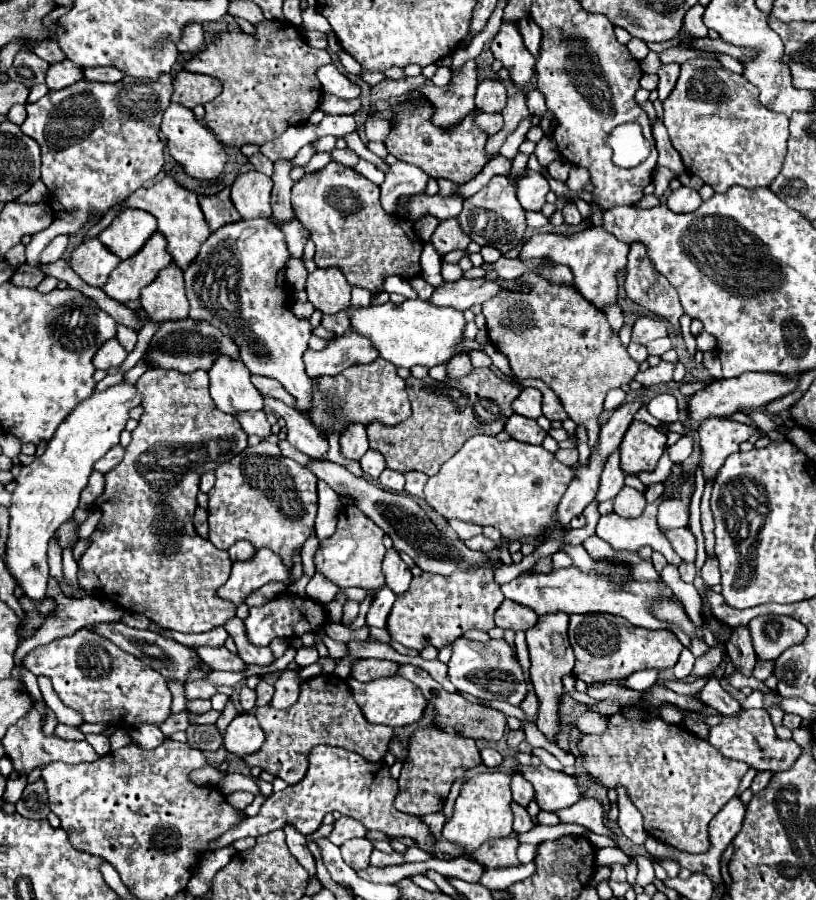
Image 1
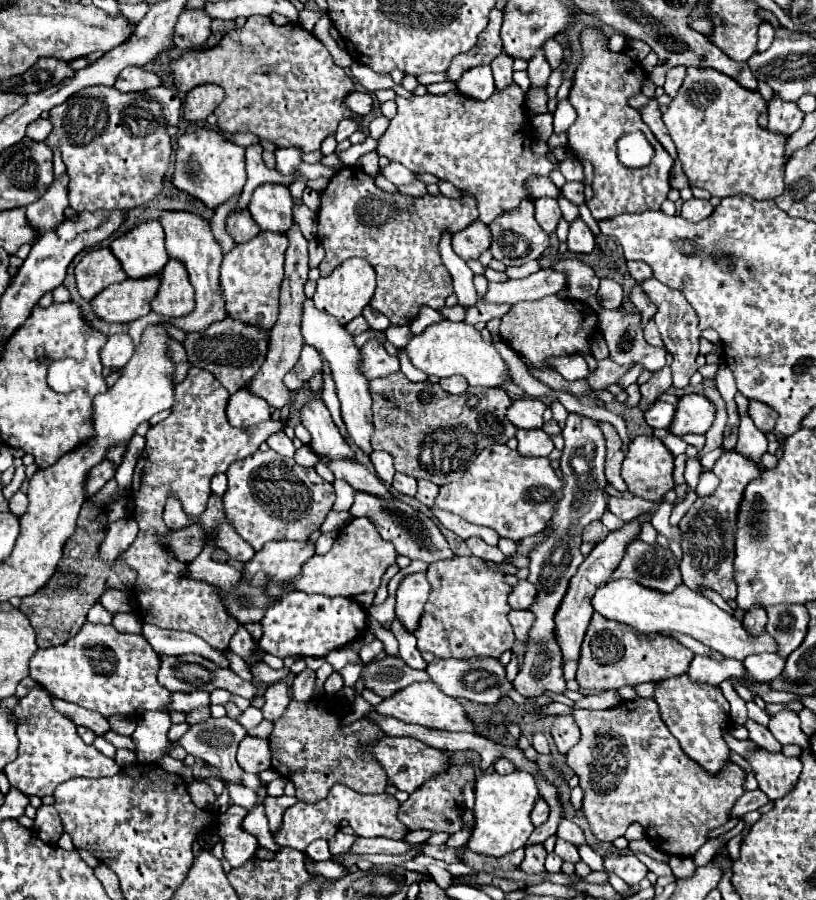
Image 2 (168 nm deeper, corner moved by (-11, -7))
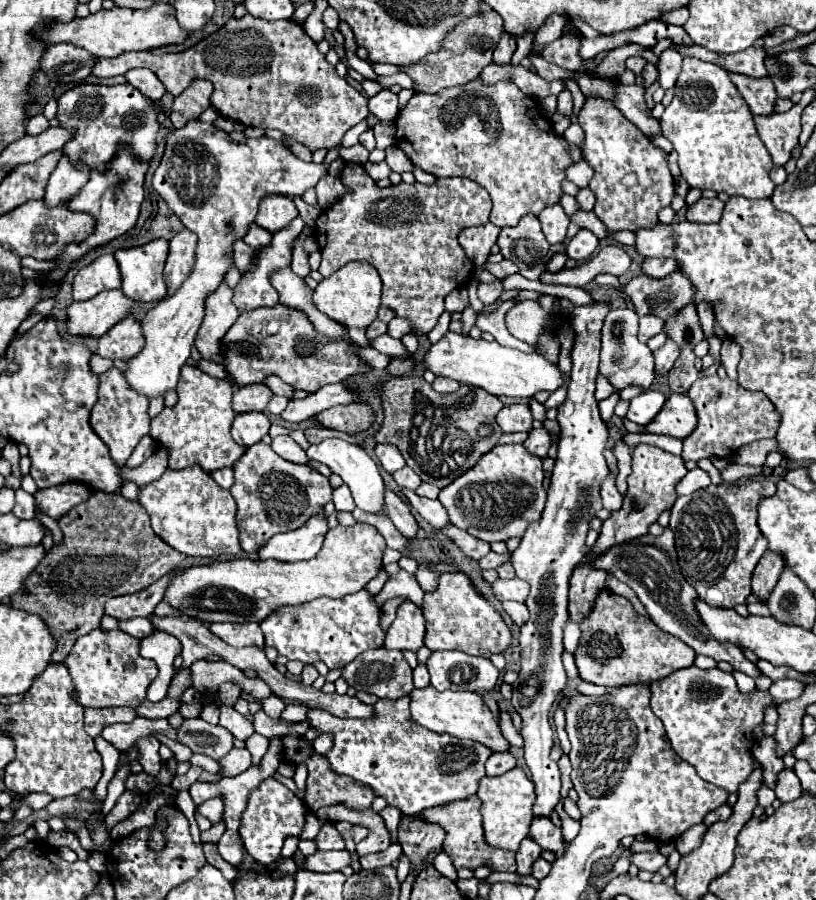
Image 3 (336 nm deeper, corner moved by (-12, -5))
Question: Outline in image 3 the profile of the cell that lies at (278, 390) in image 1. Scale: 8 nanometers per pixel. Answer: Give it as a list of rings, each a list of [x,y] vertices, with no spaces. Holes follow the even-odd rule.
[[[249,384],[239,388],[233,394],[231,406],[235,410],[235,414],[243,414],[243,412],[265,412],[267,402],[273,398],[273,392],[265,386],[265,384]]]

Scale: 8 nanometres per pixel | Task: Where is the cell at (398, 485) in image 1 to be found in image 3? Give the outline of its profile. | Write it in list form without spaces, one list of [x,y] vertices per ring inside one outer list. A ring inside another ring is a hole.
[[[405,466],[405,468],[397,470],[397,472],[393,474],[393,478],[395,478],[395,482],[397,482],[399,486],[411,488],[411,490],[415,490],[415,488],[421,484],[421,478],[419,478],[419,476],[409,468],[409,466]]]

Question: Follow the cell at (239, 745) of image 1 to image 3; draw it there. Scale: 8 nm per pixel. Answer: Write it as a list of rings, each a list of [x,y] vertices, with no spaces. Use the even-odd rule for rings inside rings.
[[[233,748],[219,760],[219,766],[221,766],[221,776],[233,778],[251,766],[251,754],[247,748],[241,748],[241,750]]]

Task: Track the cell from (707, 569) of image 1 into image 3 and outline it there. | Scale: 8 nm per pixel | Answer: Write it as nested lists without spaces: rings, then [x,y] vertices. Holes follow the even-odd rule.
[[[773,478],[745,480],[737,486],[707,486],[689,496],[679,496],[673,504],[671,530],[675,532],[681,572],[709,606],[733,608],[737,604],[747,604],[753,568],[767,550],[767,540],[759,534],[757,526],[757,504],[759,498],[771,496],[775,490],[777,484]]]

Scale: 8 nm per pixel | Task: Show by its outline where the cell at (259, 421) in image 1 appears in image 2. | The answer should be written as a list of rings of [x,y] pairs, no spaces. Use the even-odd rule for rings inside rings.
[[[276,432],[274,436],[270,436],[270,440],[266,440],[266,444],[282,456],[294,456],[294,452],[296,452],[292,440],[284,432]]]

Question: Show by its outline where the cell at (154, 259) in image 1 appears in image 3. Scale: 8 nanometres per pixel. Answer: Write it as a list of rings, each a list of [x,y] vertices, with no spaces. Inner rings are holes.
[[[107,290],[85,302],[73,302],[67,308],[67,332],[71,336],[101,338],[127,312],[133,310],[135,300],[123,296],[121,290]]]

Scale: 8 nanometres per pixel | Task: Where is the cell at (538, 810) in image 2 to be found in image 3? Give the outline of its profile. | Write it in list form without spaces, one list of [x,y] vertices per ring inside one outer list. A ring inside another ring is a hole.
[[[535,818],[531,824],[531,830],[529,830],[529,838],[535,840],[541,850],[557,852],[565,846],[561,828],[553,826],[553,822],[549,818]]]

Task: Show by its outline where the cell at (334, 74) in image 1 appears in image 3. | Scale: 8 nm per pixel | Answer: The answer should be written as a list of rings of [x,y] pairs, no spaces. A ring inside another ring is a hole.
[[[381,90],[377,96],[369,98],[369,112],[375,114],[379,120],[389,120],[393,122],[399,114],[397,108],[397,96],[389,90]]]

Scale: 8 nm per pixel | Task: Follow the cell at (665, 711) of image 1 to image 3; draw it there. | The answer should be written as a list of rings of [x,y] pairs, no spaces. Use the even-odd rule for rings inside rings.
[[[765,783],[762,784],[761,788],[757,792],[758,804],[763,808],[771,806],[773,801],[776,799],[775,792],[768,788]]]

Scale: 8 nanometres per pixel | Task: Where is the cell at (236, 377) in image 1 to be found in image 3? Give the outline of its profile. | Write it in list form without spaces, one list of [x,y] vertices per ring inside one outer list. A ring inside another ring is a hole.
[[[247,412],[247,414],[237,414],[233,422],[233,440],[239,446],[253,446],[261,442],[261,438],[269,432],[269,418],[263,412]]]

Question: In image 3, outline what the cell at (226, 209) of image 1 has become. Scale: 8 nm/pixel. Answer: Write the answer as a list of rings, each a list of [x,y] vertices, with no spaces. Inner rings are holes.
[[[251,224],[251,228],[249,228],[247,236],[243,238],[243,242],[249,244],[251,248],[259,248],[259,250],[261,250],[263,246],[267,246],[267,242],[271,242],[271,232],[263,230],[263,228],[257,226],[257,224]]]

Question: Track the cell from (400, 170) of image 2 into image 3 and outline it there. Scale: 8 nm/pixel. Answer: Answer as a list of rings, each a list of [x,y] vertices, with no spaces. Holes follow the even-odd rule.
[[[367,162],[367,164],[365,164],[365,170],[367,170],[367,174],[369,174],[373,180],[389,178],[389,174],[391,174],[391,168],[387,166],[387,162],[379,162],[379,164]]]

